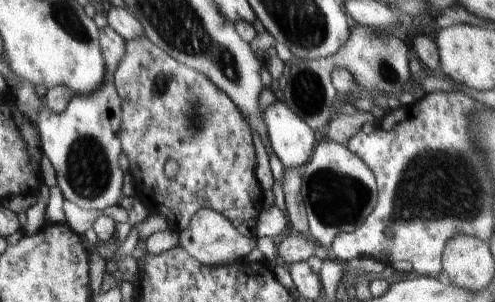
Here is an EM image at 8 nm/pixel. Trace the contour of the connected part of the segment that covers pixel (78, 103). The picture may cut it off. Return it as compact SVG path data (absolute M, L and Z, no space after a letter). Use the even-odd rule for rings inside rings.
M109 25L98 30L99 46L107 76L103 86L89 96L73 96L61 114L51 112L46 106L37 113L37 132L43 154L56 171L58 189L63 198L85 210L102 211L119 205L124 173L118 165L123 152L119 140L121 105L113 84L113 73L125 56L125 42Z

